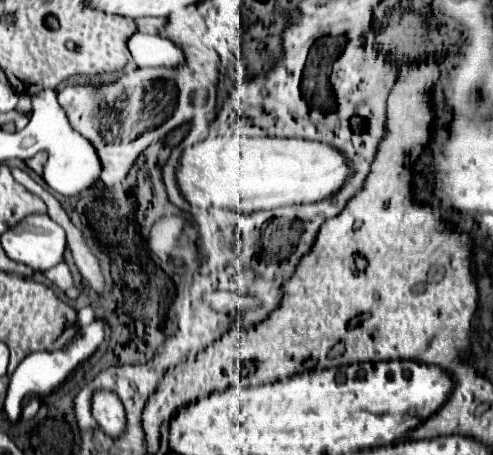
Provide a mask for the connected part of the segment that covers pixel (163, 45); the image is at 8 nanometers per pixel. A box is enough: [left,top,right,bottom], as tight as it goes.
[127,34,183,66]

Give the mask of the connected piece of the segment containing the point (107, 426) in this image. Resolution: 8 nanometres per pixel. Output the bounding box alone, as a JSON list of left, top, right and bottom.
[91,390,123,436]

